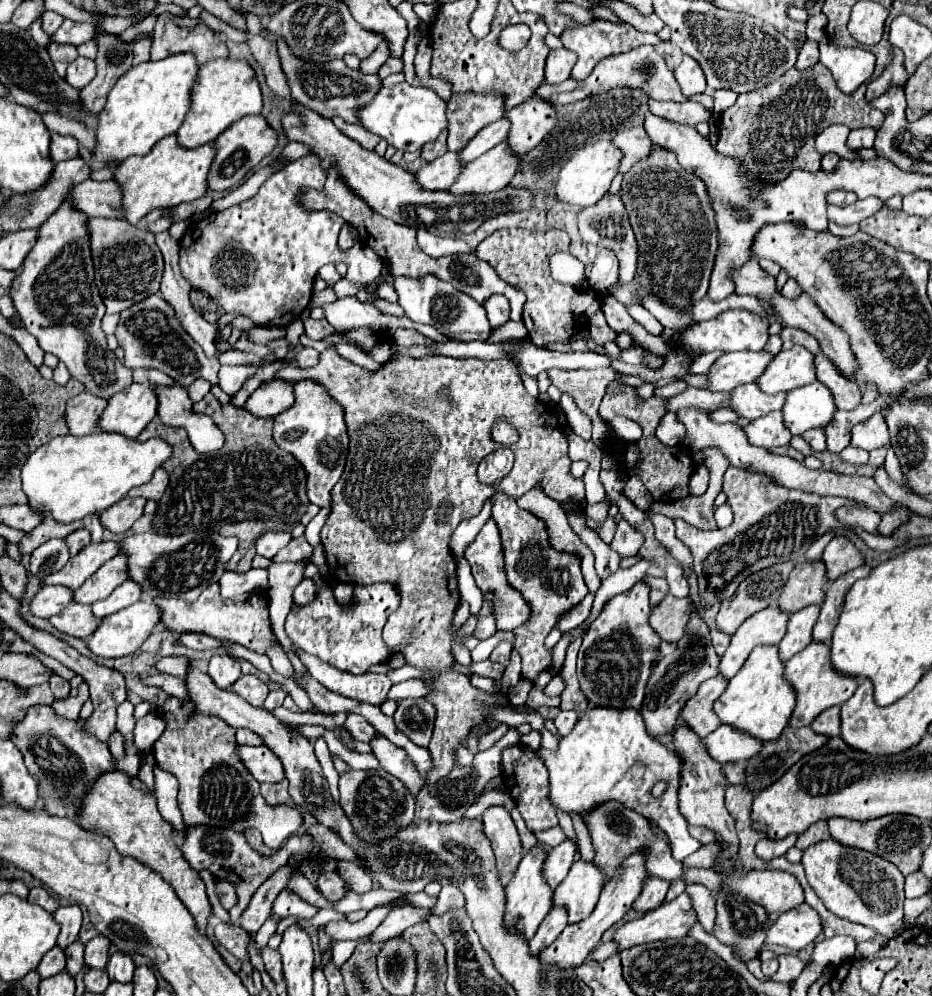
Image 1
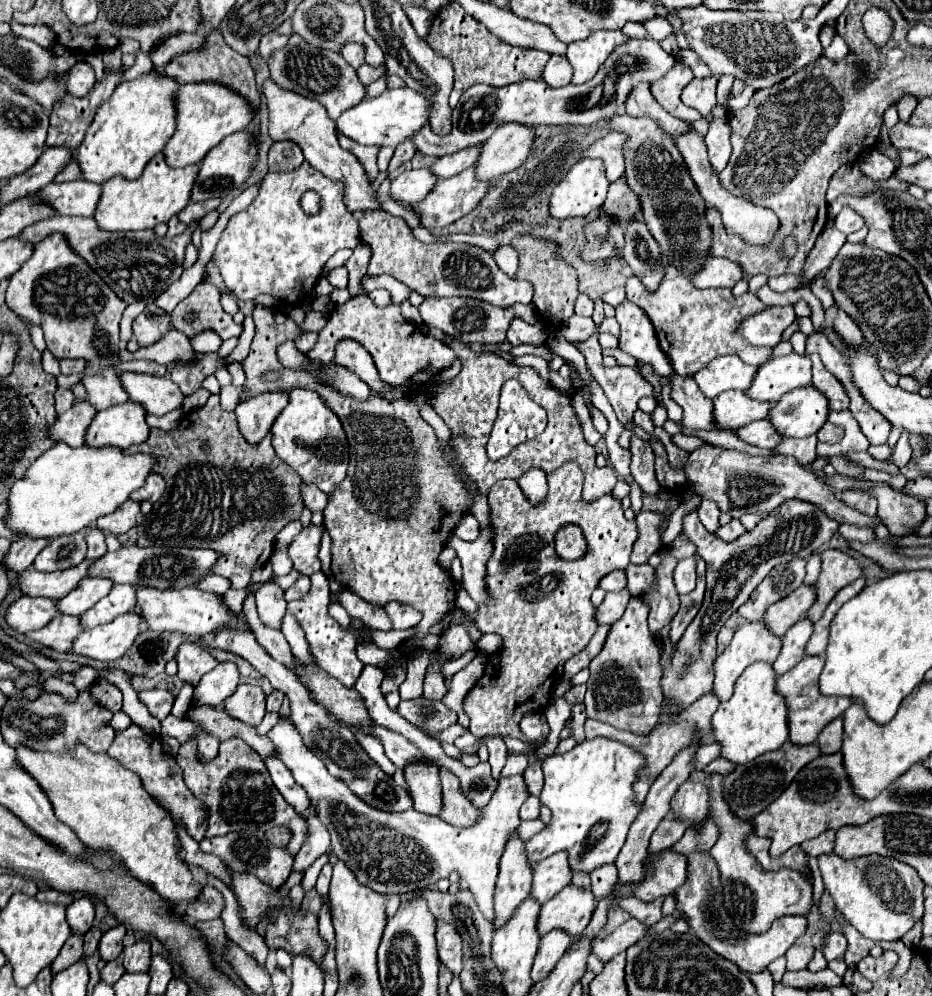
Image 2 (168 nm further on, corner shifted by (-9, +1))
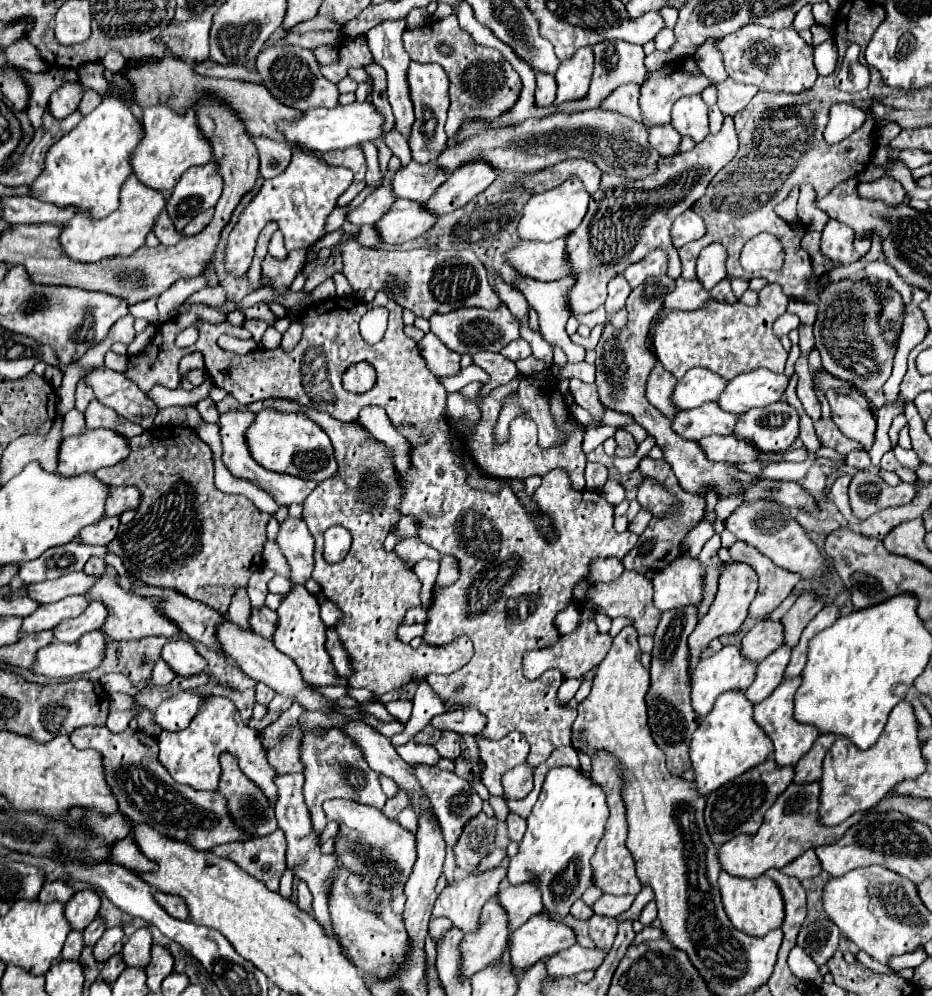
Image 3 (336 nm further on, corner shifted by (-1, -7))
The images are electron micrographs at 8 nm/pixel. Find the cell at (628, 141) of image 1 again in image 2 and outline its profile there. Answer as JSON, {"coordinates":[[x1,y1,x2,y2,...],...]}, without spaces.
{"coordinates":[[612,132,606,138,596,140,588,152,584,152,586,158,602,158,606,164,608,180,614,182,624,176,624,144,628,142,628,136,620,132]]}

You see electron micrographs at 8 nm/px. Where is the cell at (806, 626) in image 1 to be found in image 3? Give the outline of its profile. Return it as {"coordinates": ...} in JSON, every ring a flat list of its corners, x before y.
{"coordinates":[[782,646,782,648,778,648,776,652,772,652,768,658,764,658,756,666,756,680,744,692,744,696,752,704,758,704,764,698,768,698,768,694,772,694,774,688,784,680,784,670,788,666,790,652,792,652,792,648]]}

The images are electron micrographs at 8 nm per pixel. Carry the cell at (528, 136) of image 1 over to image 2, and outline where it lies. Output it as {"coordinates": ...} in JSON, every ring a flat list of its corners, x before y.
{"coordinates":[[508,122,496,128,496,132,486,140,480,160,478,160,478,176,480,180,496,180,526,162,530,156,534,134,532,126,524,126,518,122]]}

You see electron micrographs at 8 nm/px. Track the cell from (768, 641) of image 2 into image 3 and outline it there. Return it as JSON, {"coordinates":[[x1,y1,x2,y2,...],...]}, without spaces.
{"coordinates":[[724,646,718,654,700,660,698,666,692,670,692,678,690,678,690,686,692,686,690,700,692,700,694,712,700,718,704,718,712,710,716,698,722,692,728,692,728,690,742,690,744,692,744,688,748,688,748,684,752,684,752,676,756,676,756,664,746,660,736,646]]}

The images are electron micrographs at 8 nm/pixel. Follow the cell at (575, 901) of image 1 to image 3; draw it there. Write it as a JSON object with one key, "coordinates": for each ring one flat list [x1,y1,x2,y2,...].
{"coordinates":[[544,914,532,916,508,936,510,962,516,970,526,970,538,960,554,956,576,942,574,932,562,922,554,922]]}

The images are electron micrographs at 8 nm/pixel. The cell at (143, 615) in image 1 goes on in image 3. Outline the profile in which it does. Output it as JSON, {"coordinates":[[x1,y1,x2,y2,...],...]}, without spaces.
{"coordinates":[[102,630,88,632,74,644,52,642,36,652,36,660,30,670,48,678,70,678,84,674,100,666,104,648,106,638]]}

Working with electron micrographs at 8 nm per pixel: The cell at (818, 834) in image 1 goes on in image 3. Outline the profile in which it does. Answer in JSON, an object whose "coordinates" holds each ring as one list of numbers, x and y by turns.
{"coordinates":[[808,850,800,858,796,858,792,864,784,866,780,872,786,876,792,876,792,878,798,878,798,880,808,880,808,878,818,876,822,872,822,866,820,866,820,860,814,854,814,850]]}

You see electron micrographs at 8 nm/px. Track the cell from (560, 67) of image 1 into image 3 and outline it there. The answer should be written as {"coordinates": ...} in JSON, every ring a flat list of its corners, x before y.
{"coordinates":[[538,74,536,76,536,92,534,92,534,100,536,106,544,108,550,106,554,102,556,96,556,80,550,74]]}

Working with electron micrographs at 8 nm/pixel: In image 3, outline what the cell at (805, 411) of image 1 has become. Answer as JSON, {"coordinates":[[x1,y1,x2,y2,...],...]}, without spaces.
{"coordinates":[[784,400,740,414,734,426,734,436,758,452,786,452,798,432,798,414]]}

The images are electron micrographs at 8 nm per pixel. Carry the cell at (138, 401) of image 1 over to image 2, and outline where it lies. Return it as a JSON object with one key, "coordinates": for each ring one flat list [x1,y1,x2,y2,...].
{"coordinates":[[124,402,112,408,100,410,86,436,90,446,118,446,126,450,132,444,140,444,148,438,150,426,146,424,146,410,138,402]]}

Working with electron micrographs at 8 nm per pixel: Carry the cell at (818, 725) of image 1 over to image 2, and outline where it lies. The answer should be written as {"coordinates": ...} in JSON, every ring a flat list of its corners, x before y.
{"coordinates":[[838,716,830,724,826,724,826,728,820,732,818,744,822,754,832,754,842,748,842,726,844,726,844,718]]}

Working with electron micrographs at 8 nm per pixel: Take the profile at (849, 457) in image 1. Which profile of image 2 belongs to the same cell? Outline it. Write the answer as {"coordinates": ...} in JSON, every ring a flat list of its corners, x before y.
{"coordinates":[[888,444,882,445,871,445,868,448,868,453,877,460,885,460,892,455,893,450,888,446]]}

